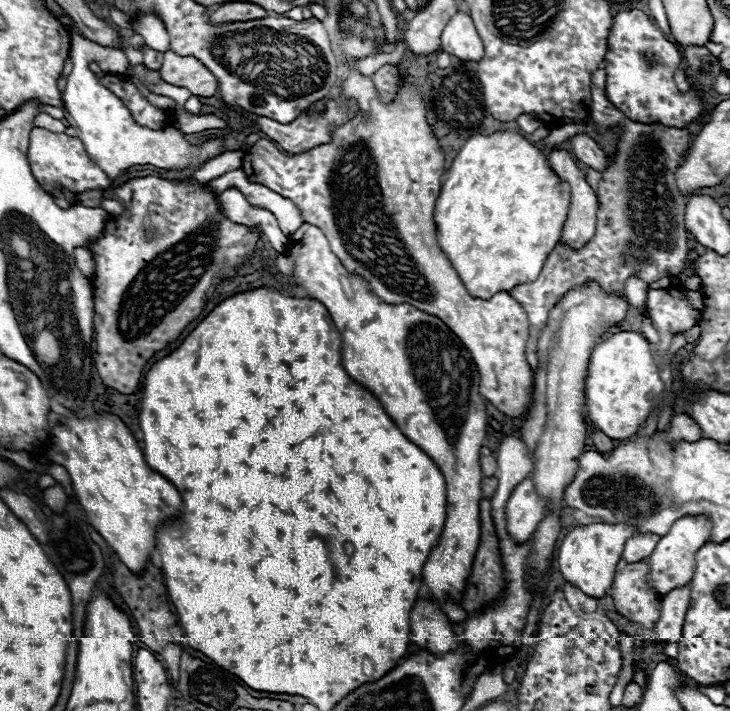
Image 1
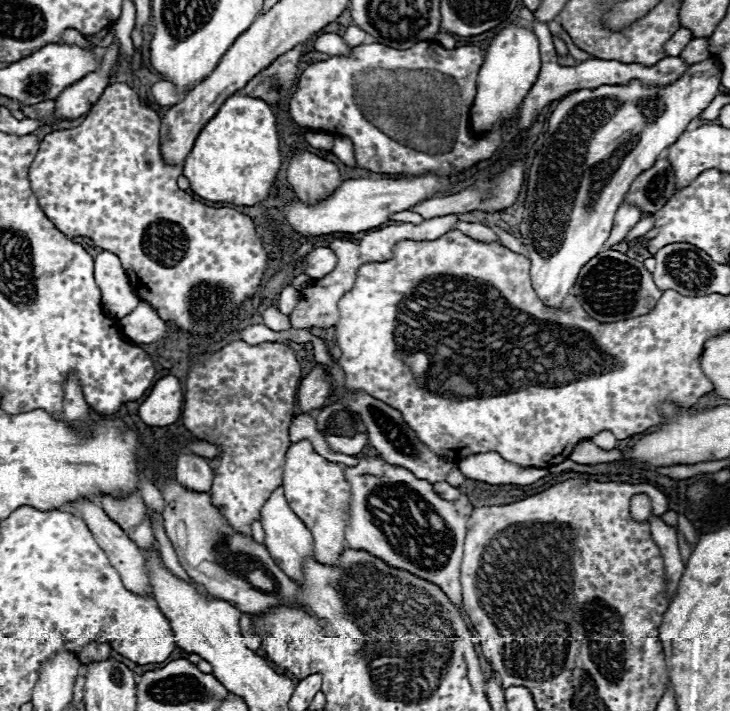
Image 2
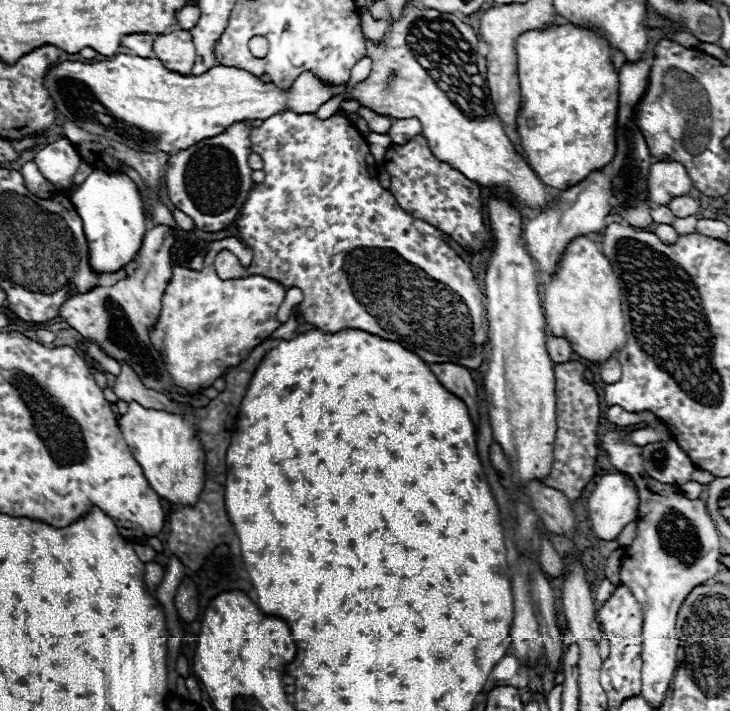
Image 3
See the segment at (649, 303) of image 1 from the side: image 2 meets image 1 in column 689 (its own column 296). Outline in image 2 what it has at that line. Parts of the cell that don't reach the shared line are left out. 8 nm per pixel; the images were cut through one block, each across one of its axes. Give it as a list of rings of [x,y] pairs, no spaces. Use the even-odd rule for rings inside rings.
[[[442,216],[442,218],[432,218],[432,220],[424,220],[420,226],[414,224],[392,224],[380,230],[370,230],[364,234],[364,238],[360,242],[350,242],[350,240],[332,240],[330,242],[330,250],[336,254],[338,264],[336,268],[320,278],[320,280],[310,280],[302,290],[300,290],[300,300],[296,304],[296,308],[290,314],[290,322],[292,328],[304,328],[304,330],[312,330],[312,328],[332,328],[338,320],[338,300],[350,292],[354,288],[356,282],[356,272],[362,264],[370,264],[370,262],[386,262],[392,258],[394,254],[394,246],[400,240],[436,240],[440,238],[444,232],[452,230],[452,224],[456,224],[458,216]]]

